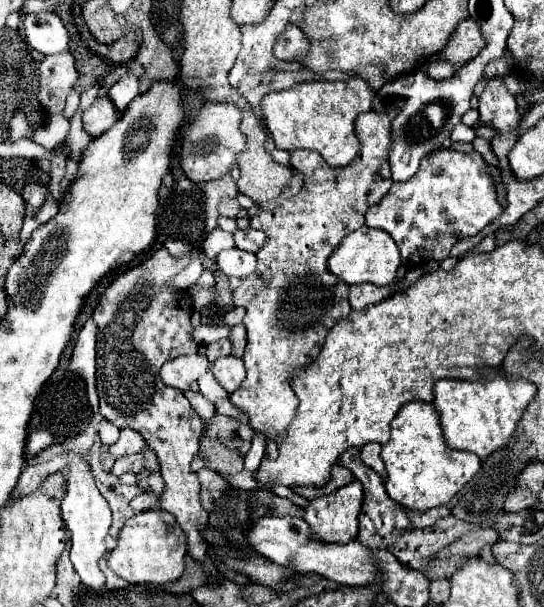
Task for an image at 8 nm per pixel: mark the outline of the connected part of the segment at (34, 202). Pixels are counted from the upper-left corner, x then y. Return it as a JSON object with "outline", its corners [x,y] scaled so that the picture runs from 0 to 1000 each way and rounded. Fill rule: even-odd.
{"outline":[[[55,300],[51,306],[55,306],[55,316],[40,316],[44,343],[48,343],[44,356],[48,356],[48,359],[55,359],[55,356],[66,353],[66,346],[77,339],[77,333],[81,333],[81,326],[85,326],[85,316],[88,316],[88,310],[85,310],[81,303],[74,303],[74,300]],[[63,303],[70,303],[70,313],[59,316],[59,306],[63,306]]]}

